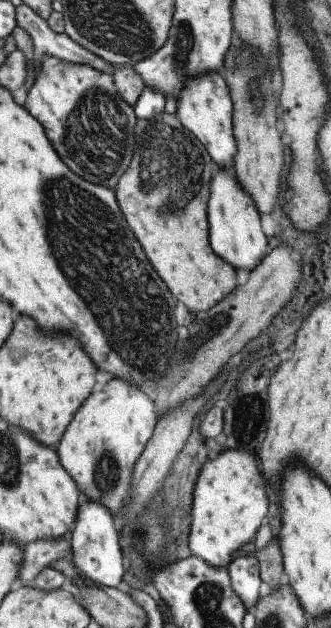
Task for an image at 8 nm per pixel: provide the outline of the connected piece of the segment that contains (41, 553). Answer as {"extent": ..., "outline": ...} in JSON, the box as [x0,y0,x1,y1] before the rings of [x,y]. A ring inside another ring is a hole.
{"extent":[16,535,72,586],"outline":[[[67,535],[58,539],[40,539],[26,544],[16,586],[31,583],[44,567],[49,567],[56,559],[66,557],[72,557],[70,539]]]}

